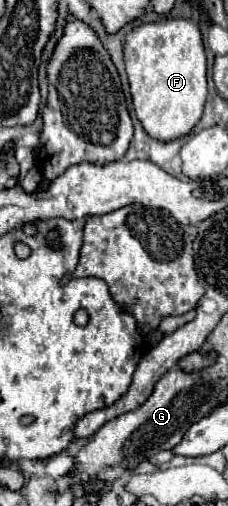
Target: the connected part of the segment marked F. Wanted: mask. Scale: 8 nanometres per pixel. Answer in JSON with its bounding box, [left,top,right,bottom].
[125,18,207,140]

